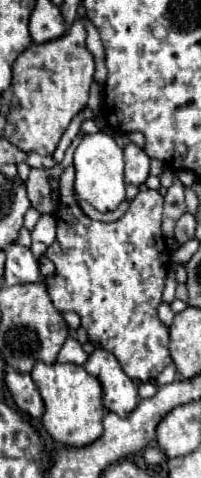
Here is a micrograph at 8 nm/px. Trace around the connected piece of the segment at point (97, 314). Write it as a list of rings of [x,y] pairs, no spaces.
[[[155,189],[139,191],[125,215],[113,223],[89,219],[77,201],[71,205],[59,203],[59,207],[53,211],[57,221],[57,239],[45,251],[45,257],[55,265],[55,273],[47,277],[47,291],[55,309],[59,313],[73,311],[81,315],[81,325],[87,331],[89,341],[113,353],[123,371],[135,381],[153,381],[159,371],[171,363],[167,347],[169,333],[157,317],[157,307],[161,303],[161,293],[169,271],[169,251],[161,235],[161,211],[163,197]]]

